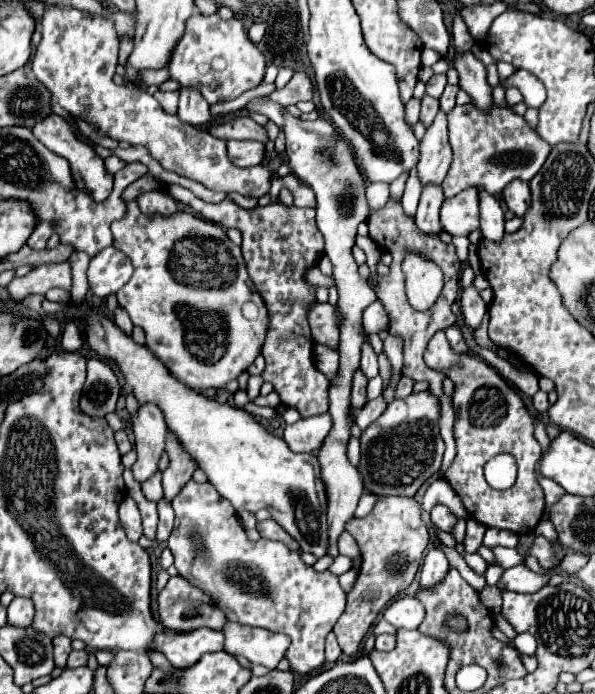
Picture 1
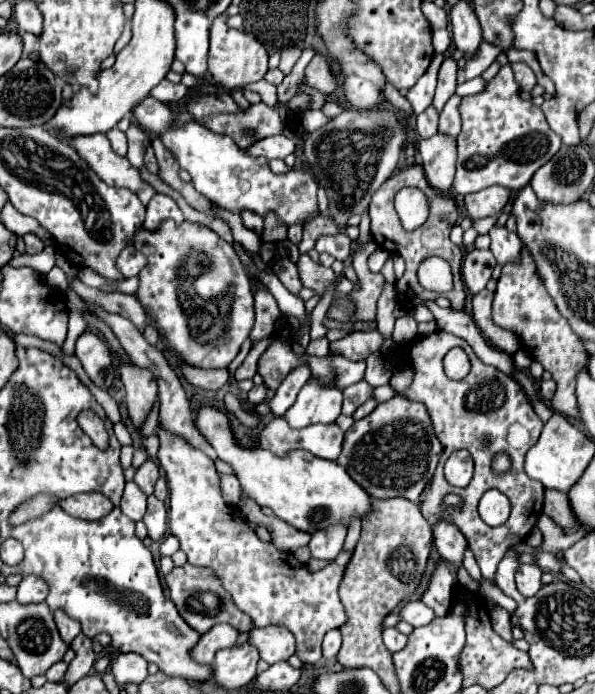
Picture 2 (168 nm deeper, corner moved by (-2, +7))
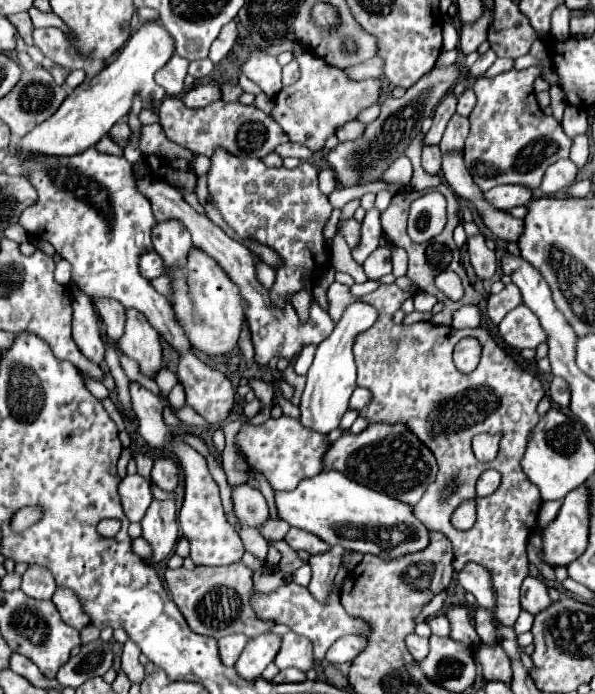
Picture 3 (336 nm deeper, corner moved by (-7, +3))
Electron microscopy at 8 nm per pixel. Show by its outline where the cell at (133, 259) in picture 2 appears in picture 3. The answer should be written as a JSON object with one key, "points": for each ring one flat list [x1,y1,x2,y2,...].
{"points":[[148,251,140,257,140,275,144,279,150,281,154,277,160,277,162,273,164,273,164,261,156,251]]}

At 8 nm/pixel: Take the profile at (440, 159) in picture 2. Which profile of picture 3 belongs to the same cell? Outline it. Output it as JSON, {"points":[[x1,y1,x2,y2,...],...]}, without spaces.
{"points":[[458,113,450,119,448,127,446,127,446,133,440,141,440,149,442,149,442,155,446,153,452,153,452,151,462,151,464,149,464,141,468,137,468,119,466,117,460,117]]}

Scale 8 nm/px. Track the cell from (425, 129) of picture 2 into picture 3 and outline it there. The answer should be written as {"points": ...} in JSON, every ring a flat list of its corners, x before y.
{"points":[[426,145,422,147,422,167,436,175,440,171,440,163,442,163,442,153,438,149,438,145]]}

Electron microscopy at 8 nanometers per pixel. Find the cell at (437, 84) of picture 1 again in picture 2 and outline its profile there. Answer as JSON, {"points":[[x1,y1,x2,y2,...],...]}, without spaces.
{"points":[[447,55,447,59,439,69,439,83,433,99,433,107,437,109,437,113,441,113,443,105,455,93,455,89,457,89,457,61,451,55]]}

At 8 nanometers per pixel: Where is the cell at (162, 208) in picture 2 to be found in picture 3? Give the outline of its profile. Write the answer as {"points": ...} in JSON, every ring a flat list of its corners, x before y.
{"points":[[168,219,152,227,152,245,166,265,180,265,192,247,192,239,178,219]]}

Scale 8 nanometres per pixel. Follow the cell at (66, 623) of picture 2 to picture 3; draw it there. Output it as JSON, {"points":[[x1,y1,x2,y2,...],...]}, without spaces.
{"points":[[58,589,56,595,52,597,56,609,60,611,60,617,66,625,82,631,88,625,88,615,80,611,80,601,70,589]]}

